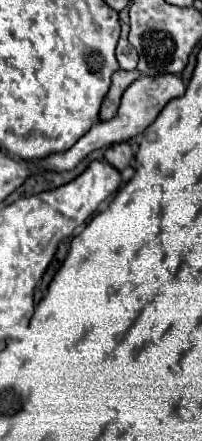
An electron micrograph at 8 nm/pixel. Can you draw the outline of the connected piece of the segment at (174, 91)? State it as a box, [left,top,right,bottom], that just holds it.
[41,74,185,172]

